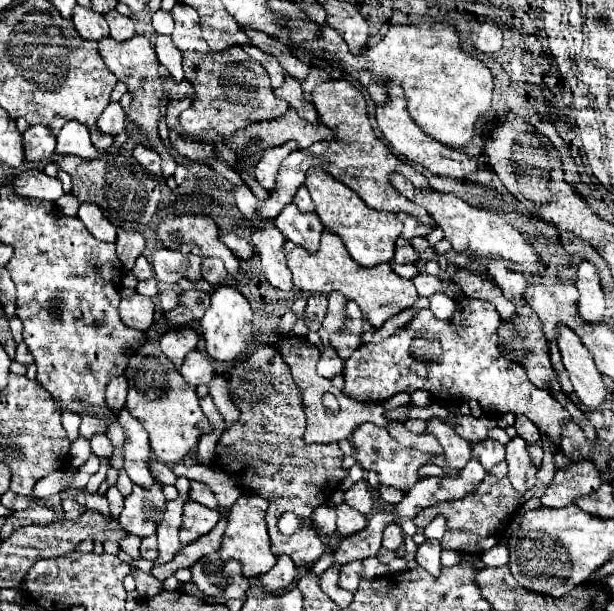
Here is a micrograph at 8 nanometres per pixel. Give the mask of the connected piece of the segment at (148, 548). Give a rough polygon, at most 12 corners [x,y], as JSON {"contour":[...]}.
{"contour":[[144,537],[140,557],[154,561],[158,557],[156,537]]}

